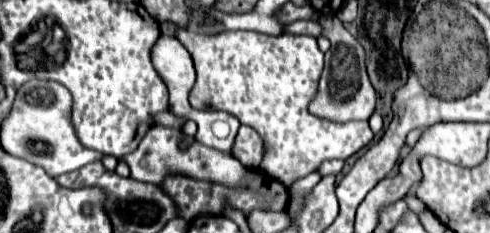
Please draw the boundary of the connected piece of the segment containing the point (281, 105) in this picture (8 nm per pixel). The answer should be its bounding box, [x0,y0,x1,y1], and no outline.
[175,28,373,186]

